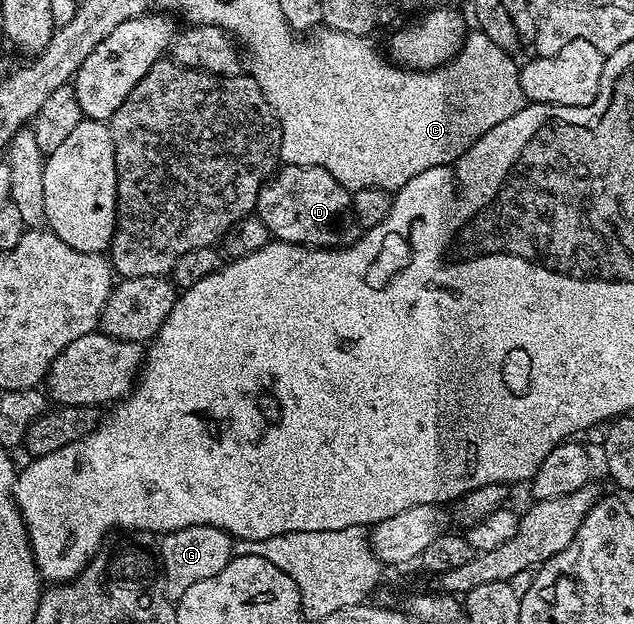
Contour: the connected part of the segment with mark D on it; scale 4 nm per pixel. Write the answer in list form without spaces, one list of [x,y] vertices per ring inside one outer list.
[[[282,164],[274,175],[262,185],[258,195],[256,215],[268,226],[271,237],[289,244],[306,244],[309,248],[337,248],[349,246],[358,239],[360,225],[354,219],[354,202],[351,189],[346,188],[328,170],[320,166],[300,166],[299,164]]]

